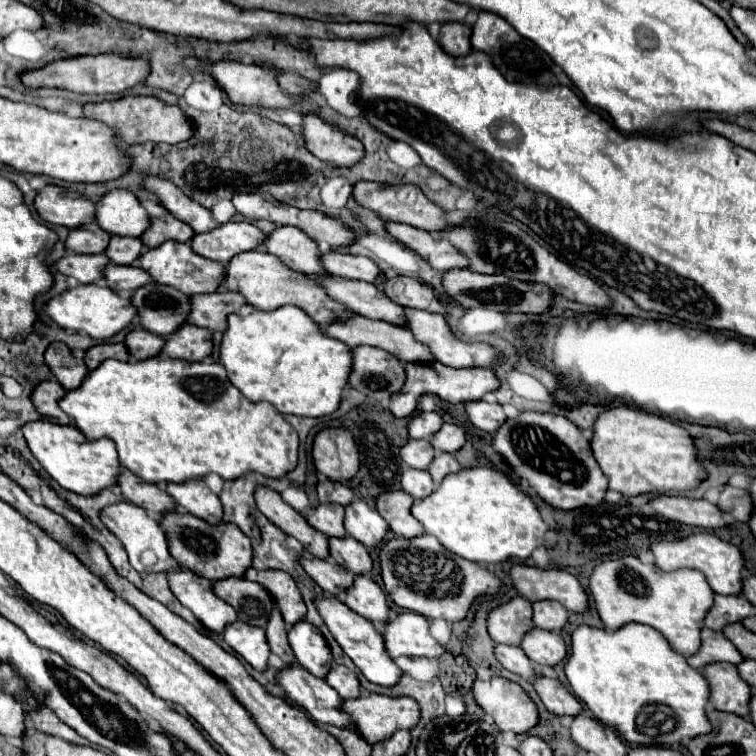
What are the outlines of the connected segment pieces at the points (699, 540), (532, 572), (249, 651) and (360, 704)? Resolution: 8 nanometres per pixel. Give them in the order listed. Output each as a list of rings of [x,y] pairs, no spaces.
[[[697,532],[681,540],[661,540],[651,544],[651,554],[655,558],[655,566],[663,572],[679,570],[679,568],[693,568],[705,574],[709,586],[717,594],[739,594],[741,592],[741,570],[743,570],[743,556],[741,552],[729,544],[713,536],[711,532]]]
[[[515,564],[509,570],[511,582],[515,586],[515,590],[527,598],[529,602],[535,600],[557,600],[559,604],[563,604],[569,612],[583,612],[587,608],[587,594],[585,590],[579,586],[577,578],[565,570],[543,570],[543,568],[535,568],[535,566],[527,566],[527,564]]]
[[[233,622],[225,626],[223,640],[243,656],[255,670],[267,668],[269,646],[265,644],[265,632],[259,626],[249,626],[245,622]]]
[[[361,694],[359,698],[351,698],[351,700],[343,700],[341,708],[345,712],[349,712],[349,720],[351,720],[351,728],[357,730],[369,744],[381,742],[385,738],[389,738],[393,732],[397,730],[409,730],[413,728],[413,724],[417,724],[419,720],[419,710],[417,710],[417,702],[413,698],[407,696],[385,696],[385,694]]]

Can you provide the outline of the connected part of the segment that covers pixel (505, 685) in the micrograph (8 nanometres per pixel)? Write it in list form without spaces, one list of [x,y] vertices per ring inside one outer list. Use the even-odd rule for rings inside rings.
[[[503,676],[475,680],[471,692],[475,696],[475,702],[485,714],[493,718],[501,732],[511,730],[525,734],[531,726],[537,724],[537,708],[533,700],[519,684]]]

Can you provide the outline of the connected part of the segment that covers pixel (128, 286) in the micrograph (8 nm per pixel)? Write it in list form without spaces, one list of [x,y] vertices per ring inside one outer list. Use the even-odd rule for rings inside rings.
[[[109,262],[103,270],[103,280],[111,290],[135,290],[141,284],[151,282],[149,274],[137,266],[119,266]]]

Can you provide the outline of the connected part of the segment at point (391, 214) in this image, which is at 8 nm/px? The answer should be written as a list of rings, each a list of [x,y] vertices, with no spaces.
[[[357,182],[353,186],[353,198],[359,206],[373,210],[375,214],[379,214],[383,220],[393,220],[393,222],[403,222],[409,226],[417,226],[421,230],[427,232],[435,232],[441,228],[447,228],[449,224],[443,222],[441,214],[443,208],[439,208],[437,204],[433,204],[431,200],[425,198],[425,194],[421,192],[419,186],[413,184],[403,184],[403,186],[389,186],[389,184],[379,184],[379,182]]]

